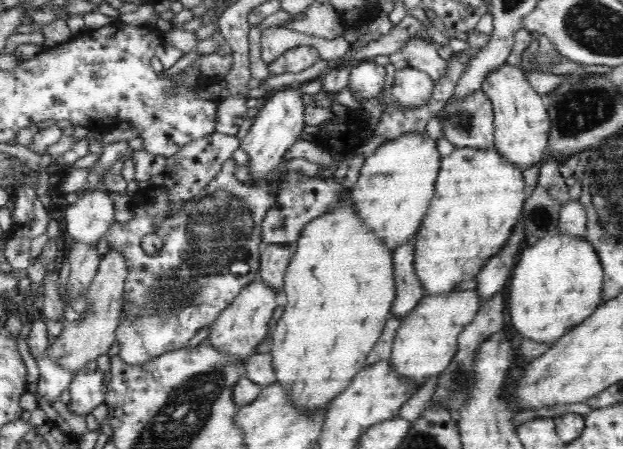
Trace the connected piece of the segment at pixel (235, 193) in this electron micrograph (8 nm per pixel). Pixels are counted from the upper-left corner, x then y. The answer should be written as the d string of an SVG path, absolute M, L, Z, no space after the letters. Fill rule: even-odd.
M230 158L228 161L226 161L226 163L224 163L224 165L222 165L220 173L218 173L218 175L212 180L209 181L209 184L197 195L195 196L192 200L188 201L188 203L186 203L186 205L184 205L184 207L180 207L180 211L176 212L173 211L173 209L171 209L171 207L169 207L169 197L167 196L167 189L165 188L164 185L162 186L154 186L154 195L152 195L152 197L148 197L148 202L146 203L146 205L142 205L142 207L138 207L138 208L132 208L132 202L129 203L129 209L130 211L133 213L133 217L131 220L129 220L127 223L120 223L115 221L110 227L109 227L109 231L107 232L107 241L109 244L109 248L112 250L118 250L118 252L120 252L120 254L122 254L122 256L124 256L124 259L126 260L126 267L127 267L127 278L125 281L125 290L124 290L124 295L123 295L123 315L124 318L122 319L121 324L117 327L116 330L116 335L117 335L117 342L119 343L119 354L117 355L124 363L127 363L128 365L140 365L140 364L146 364L147 361L152 361L152 359L154 359L154 357L158 357L160 354L163 353L170 353L170 351L174 351L176 349L182 349L186 346L188 346L188 341L190 341L190 339L192 339L192 337L194 337L194 335L196 335L196 333L198 333L198 331L200 331L200 329L202 329L202 327L206 327L209 326L211 323L214 323L214 320L218 317L218 315L220 315L220 312L223 309L226 309L231 303L232 301L235 300L235 297L239 295L239 293L242 291L242 289L246 288L246 285L250 285L250 283L252 283L252 281L254 281L254 279L256 279L256 277L259 275L259 267L260 267L260 256L261 256L261 250L262 250L262 246L263 246L263 241L262 241L262 236L261 236L261 225L263 222L263 219L265 218L265 215L267 214L268 209L270 209L276 201L276 197L277 197L277 191L280 188L284 188L284 183L283 183L283 177L285 176L284 173L282 173L282 175L280 175L280 177L278 177L277 179L277 189L275 190L275 192L270 192L270 188L268 188L267 185L260 185L260 183L253 183L253 182L240 182L235 176L234 176L234 171L236 171L236 162L234 161L233 158ZM151 224L155 224L157 225L157 227L159 227L159 230L157 230L158 235L160 235L160 237L162 237L162 239L164 239L164 247L162 247L162 251L160 251L160 253L158 253L158 255L148 255L148 253L146 253L146 251L144 251L144 249L142 249L142 247L140 247L140 241L142 241L142 238L145 235L148 235L149 233L152 233L153 230L151 228Z

